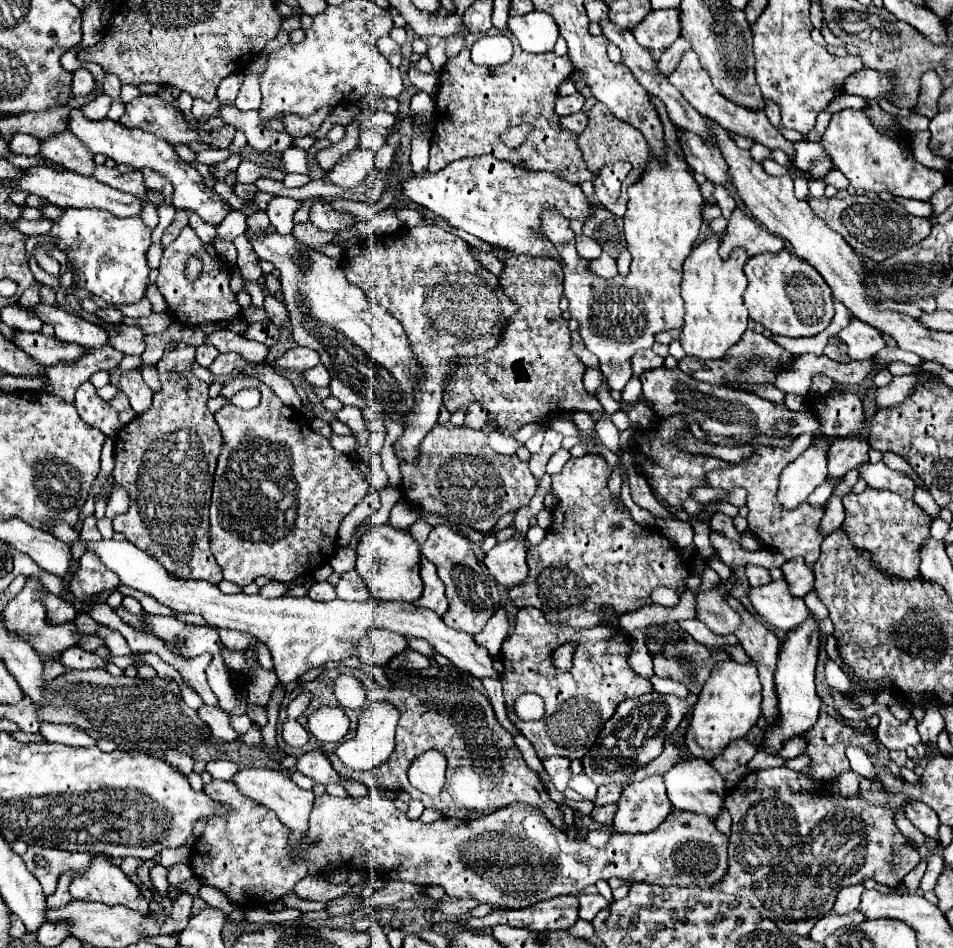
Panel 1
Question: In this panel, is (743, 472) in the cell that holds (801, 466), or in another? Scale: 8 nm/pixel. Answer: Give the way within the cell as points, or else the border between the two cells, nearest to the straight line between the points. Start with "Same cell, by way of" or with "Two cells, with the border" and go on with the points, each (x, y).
Two cells, with the border (807, 501), (794, 510), (786, 511), (780, 507), (776, 495), (781, 472), (787, 464), (790, 464), (797, 456), (800, 456), (809, 448), (814, 436)

